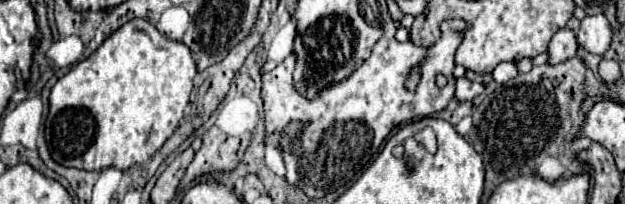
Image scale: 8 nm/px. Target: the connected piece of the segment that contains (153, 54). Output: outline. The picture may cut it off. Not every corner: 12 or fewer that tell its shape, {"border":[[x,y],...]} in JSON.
{"border":[[130,20],[54,84],[52,160],[148,162],[196,64]]}

